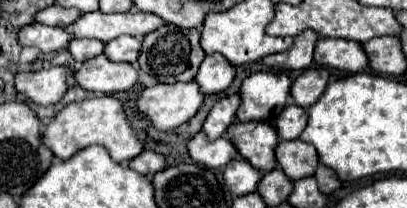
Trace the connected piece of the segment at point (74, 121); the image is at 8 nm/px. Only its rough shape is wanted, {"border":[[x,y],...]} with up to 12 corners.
{"border":[[113,96],[65,106],[43,144],[61,160],[101,144],[117,162],[143,144]]}

